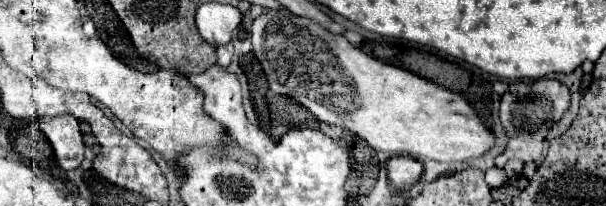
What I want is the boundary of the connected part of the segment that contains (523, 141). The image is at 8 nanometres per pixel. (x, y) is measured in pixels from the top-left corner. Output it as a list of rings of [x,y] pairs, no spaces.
[[[534,80],[534,82],[510,82],[510,88],[500,102],[500,122],[508,136],[504,152],[496,158],[496,166],[502,168],[508,160],[536,162],[540,158],[544,140],[550,126],[558,124],[564,112],[570,108],[570,90],[558,80]]]

